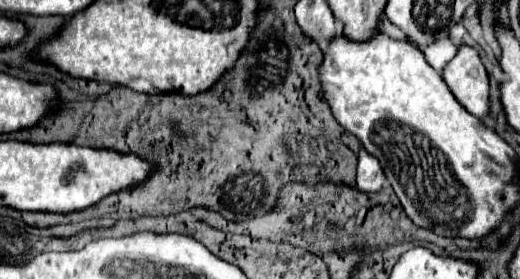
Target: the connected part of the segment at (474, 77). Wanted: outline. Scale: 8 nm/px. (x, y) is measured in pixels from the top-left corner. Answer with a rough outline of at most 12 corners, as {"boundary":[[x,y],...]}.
{"boundary":[[461,44],[443,68],[457,102],[477,118],[489,112],[487,72]]}

